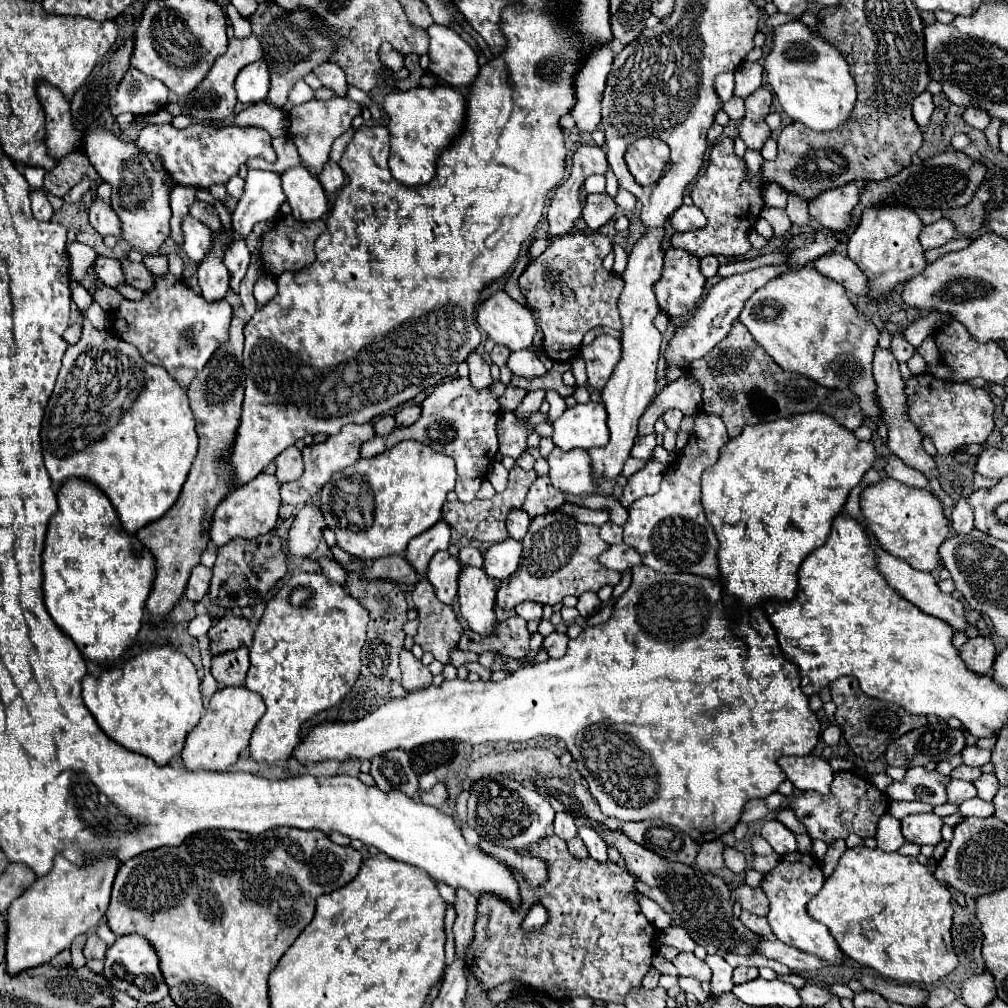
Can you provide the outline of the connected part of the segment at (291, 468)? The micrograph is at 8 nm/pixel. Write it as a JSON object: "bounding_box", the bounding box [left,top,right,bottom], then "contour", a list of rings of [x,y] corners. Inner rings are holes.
{"bounding_box":[276,447,304,483],"contour":[[[288,447],[286,451],[282,451],[276,457],[276,479],[278,483],[288,483],[288,481],[296,481],[302,471],[304,471],[304,463],[302,463],[302,453],[296,447]]]}

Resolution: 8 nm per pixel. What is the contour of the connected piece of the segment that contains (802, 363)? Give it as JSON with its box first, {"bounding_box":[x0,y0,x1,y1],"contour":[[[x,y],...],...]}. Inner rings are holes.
{"bounding_box":[740,265,882,423],"contour":[[[812,265],[790,269],[780,277],[768,281],[762,289],[758,289],[744,305],[740,313],[740,321],[748,327],[752,337],[764,347],[764,351],[784,369],[806,375],[830,389],[852,389],[860,397],[860,405],[864,407],[864,415],[878,423],[882,419],[880,405],[876,401],[876,383],[872,377],[872,359],[874,349],[878,345],[880,332],[874,323],[866,319],[866,315],[858,313],[852,301],[848,299],[844,287],[824,275],[820,275]]]}

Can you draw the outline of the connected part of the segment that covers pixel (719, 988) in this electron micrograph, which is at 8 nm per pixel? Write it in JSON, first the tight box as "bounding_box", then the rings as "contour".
{"bounding_box":[706,955,734,995],"contour":[[[708,955],[706,963],[712,969],[712,981],[710,981],[710,991],[712,995],[724,995],[728,993],[734,983],[732,983],[732,967],[726,963],[720,955]]]}

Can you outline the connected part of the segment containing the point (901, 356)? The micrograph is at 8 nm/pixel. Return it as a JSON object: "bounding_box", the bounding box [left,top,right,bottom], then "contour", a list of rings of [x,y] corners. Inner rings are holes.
{"bounding_box":[890,333,914,363],"contour":[[[900,333],[892,337],[890,351],[894,353],[894,357],[896,357],[898,363],[908,363],[908,359],[914,355],[914,347],[908,345],[908,341],[904,339],[904,335],[900,335]]]}

